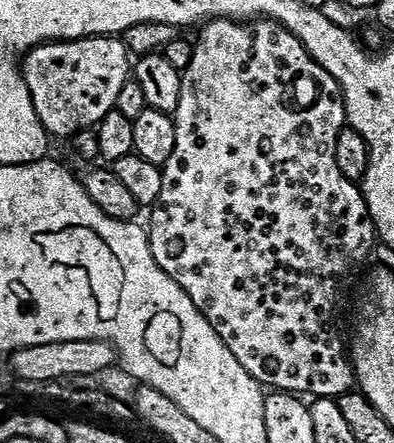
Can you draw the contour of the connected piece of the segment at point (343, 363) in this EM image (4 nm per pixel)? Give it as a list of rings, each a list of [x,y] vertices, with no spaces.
[[[216,18],[205,23],[201,30],[202,39],[197,39],[192,64],[181,71],[182,95],[172,115],[176,127],[176,148],[168,164],[162,167],[164,188],[160,188],[158,203],[149,211],[152,256],[165,274],[172,276],[172,280],[184,288],[192,304],[196,304],[208,324],[212,324],[216,336],[220,336],[228,352],[240,360],[244,372],[251,374],[259,386],[295,396],[311,394],[309,397],[314,400],[337,400],[340,395],[351,393],[356,386],[348,342],[338,331],[338,301],[342,298],[346,281],[369,260],[376,243],[374,221],[361,185],[348,180],[348,176],[340,172],[340,164],[336,164],[336,140],[348,126],[342,86],[308,53],[297,36],[276,22],[258,20],[250,25]]]

